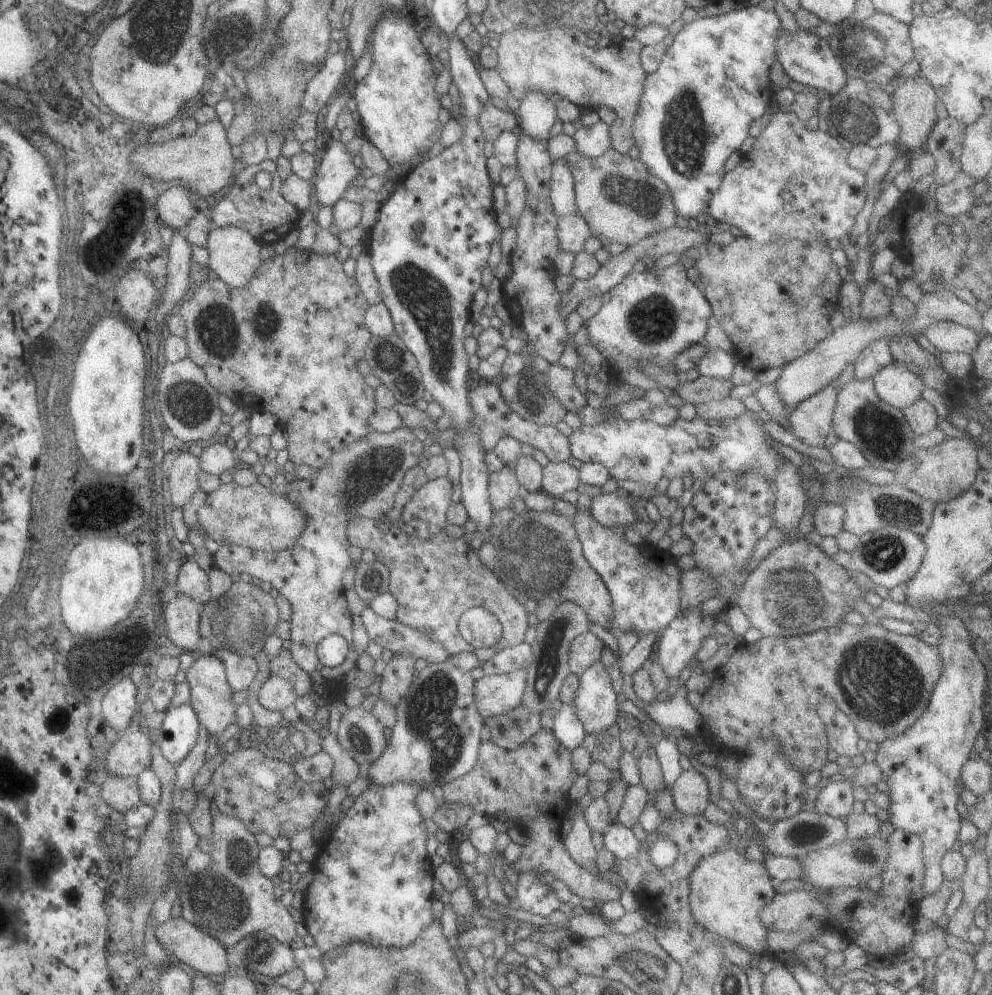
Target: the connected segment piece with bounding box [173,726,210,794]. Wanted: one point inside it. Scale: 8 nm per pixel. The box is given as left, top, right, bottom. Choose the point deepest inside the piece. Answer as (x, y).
(189, 765)

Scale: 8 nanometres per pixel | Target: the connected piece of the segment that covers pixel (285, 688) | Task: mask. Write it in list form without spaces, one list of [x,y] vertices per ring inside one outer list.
[[[269,674],[263,685],[256,691],[257,702],[268,711],[280,711],[293,705],[298,697],[293,692],[294,686],[287,679]]]

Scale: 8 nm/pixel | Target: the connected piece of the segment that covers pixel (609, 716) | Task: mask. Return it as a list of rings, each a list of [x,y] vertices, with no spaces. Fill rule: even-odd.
[[[599,660],[591,663],[579,676],[571,703],[575,716],[586,733],[604,733],[614,724],[618,704],[609,675]]]

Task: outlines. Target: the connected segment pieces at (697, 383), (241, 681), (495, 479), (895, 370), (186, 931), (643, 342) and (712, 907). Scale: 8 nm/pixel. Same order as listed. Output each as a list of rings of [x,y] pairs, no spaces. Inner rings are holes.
[[[699,375],[693,381],[683,380],[677,385],[673,394],[677,395],[684,403],[701,404],[702,402],[722,402],[728,396],[733,384],[731,381]]]
[[[218,646],[214,656],[222,662],[225,680],[233,693],[249,689],[257,672],[257,662],[252,653],[238,656],[228,647]]]
[[[507,466],[488,473],[488,501],[493,511],[509,508],[511,500],[517,497],[519,483],[514,472]]]
[[[895,360],[878,370],[871,380],[880,400],[900,411],[921,398],[921,390],[924,389],[919,376]]]
[[[169,917],[165,923],[155,926],[153,929],[157,944],[167,954],[173,954],[177,960],[187,964],[189,968],[193,968],[193,970],[201,972],[205,976],[208,974],[228,975],[231,973],[227,959],[228,950],[222,947],[220,942],[217,942],[217,939],[214,939],[212,935],[205,934],[199,927],[193,926],[181,917]]]
[[[677,260],[668,268],[649,268],[643,272],[629,271],[613,288],[610,288],[605,296],[601,297],[601,306],[596,313],[583,322],[589,344],[595,347],[603,357],[604,368],[611,366],[621,372],[628,368],[637,368],[638,361],[642,359],[651,361],[658,367],[666,367],[671,372],[677,372],[673,366],[673,359],[682,350],[689,348],[692,344],[699,343],[704,338],[708,327],[708,318],[712,312],[701,292],[699,286],[693,285],[685,275],[686,270]]]
[[[730,845],[702,856],[687,880],[690,913],[698,925],[747,950],[755,958],[770,953],[765,939],[768,930],[761,924],[758,914],[776,891],[762,862],[746,859]]]

